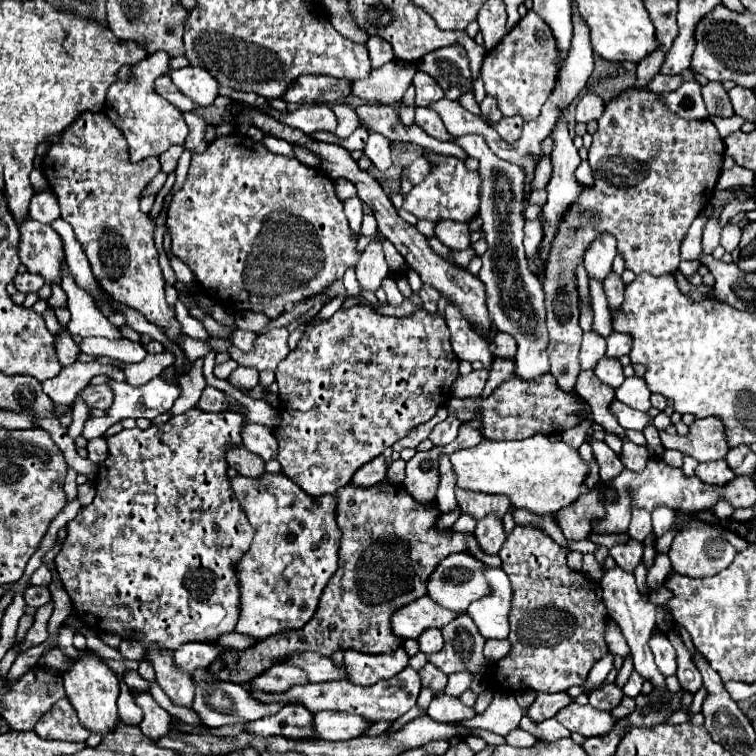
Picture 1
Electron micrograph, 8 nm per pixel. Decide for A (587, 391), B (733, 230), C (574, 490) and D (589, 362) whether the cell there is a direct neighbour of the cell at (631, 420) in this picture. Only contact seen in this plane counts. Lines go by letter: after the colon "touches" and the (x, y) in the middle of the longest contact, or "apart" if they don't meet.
A: touches (614, 414)
B: apart
C: apart
D: apart

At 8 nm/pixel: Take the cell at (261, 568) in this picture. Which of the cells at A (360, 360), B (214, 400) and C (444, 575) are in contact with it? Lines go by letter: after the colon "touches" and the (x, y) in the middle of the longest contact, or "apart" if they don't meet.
A: touches (303, 489)
B: apart
C: apart

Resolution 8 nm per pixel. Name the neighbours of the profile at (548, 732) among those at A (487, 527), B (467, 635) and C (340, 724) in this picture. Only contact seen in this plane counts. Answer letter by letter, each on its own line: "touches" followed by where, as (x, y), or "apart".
A: apart
B: apart
C: apart

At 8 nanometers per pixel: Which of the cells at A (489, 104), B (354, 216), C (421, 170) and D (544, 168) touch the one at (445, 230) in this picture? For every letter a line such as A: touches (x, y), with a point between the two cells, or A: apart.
A: apart
B: apart
C: apart
D: apart

